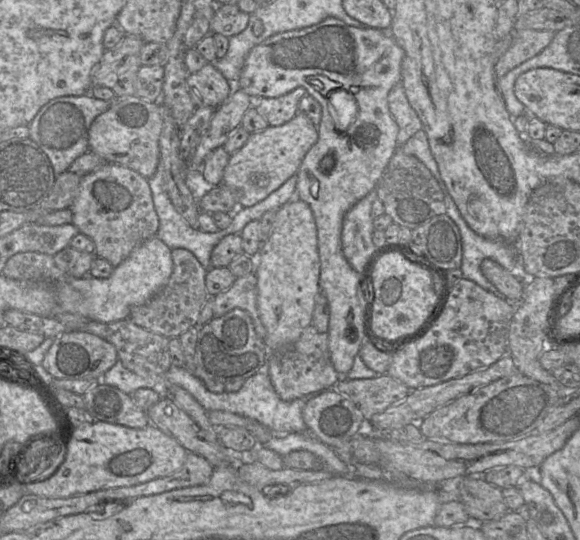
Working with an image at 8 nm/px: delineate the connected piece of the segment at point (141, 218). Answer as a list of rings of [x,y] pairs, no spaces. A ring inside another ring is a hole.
[[[105,163],[95,171],[82,177],[78,193],[69,209],[72,212],[72,224],[79,232],[91,238],[95,244],[95,255],[106,259],[116,267],[144,241],[156,236],[159,218],[155,211],[148,179],[125,166]]]

